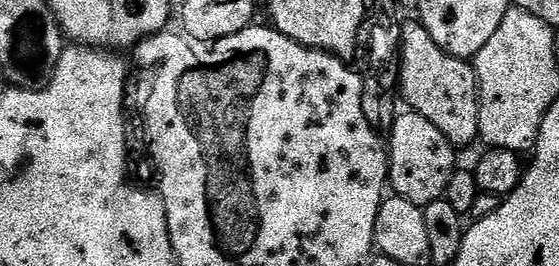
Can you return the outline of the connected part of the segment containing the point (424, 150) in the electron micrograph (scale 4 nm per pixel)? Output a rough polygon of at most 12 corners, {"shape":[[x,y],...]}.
{"shape":[[405,112],[390,126],[388,186],[425,204],[443,197],[455,147]]}

